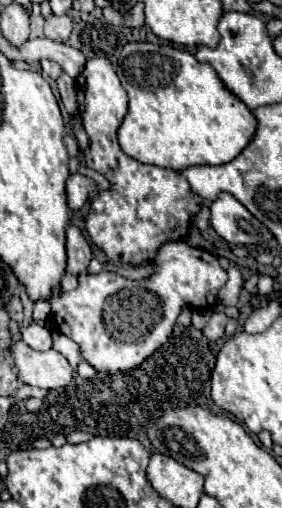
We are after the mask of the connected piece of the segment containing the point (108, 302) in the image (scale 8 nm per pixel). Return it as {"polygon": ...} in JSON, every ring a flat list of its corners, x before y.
{"polygon":[[166,242,158,248,158,254,152,260,156,272,146,280,128,280,114,272,100,274,80,274,78,286,70,292,60,292,52,300,52,316,58,330,70,336,82,348,82,356,88,364,92,364,98,372,126,372,138,368,146,358,150,358,160,346,164,346,172,338,174,324,180,312,188,308,210,308,218,302,218,290,226,284,228,274,218,264,218,258,206,250,192,248,184,242]]}

